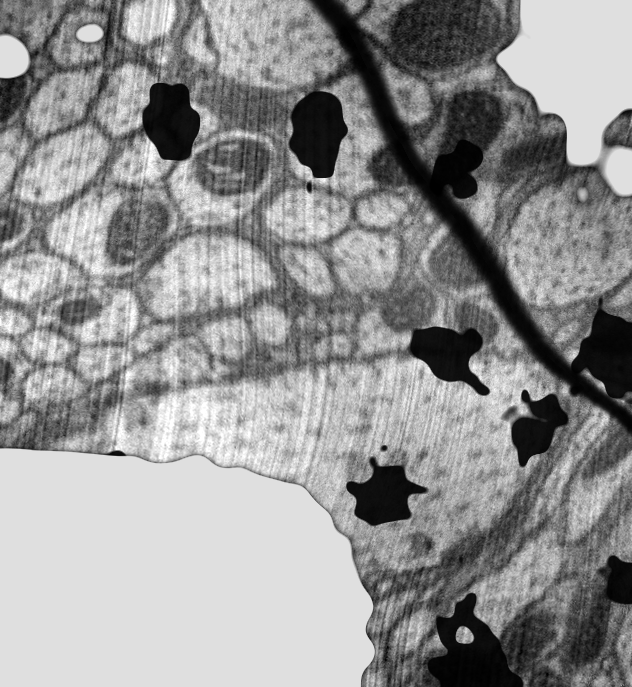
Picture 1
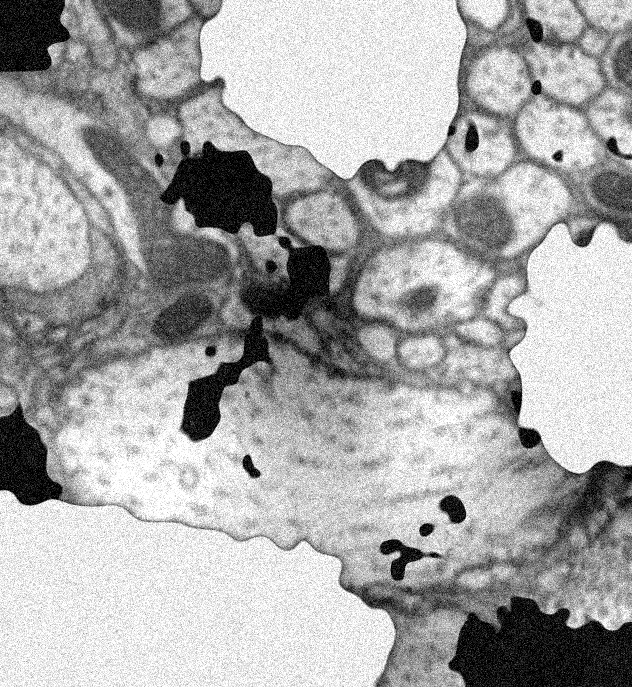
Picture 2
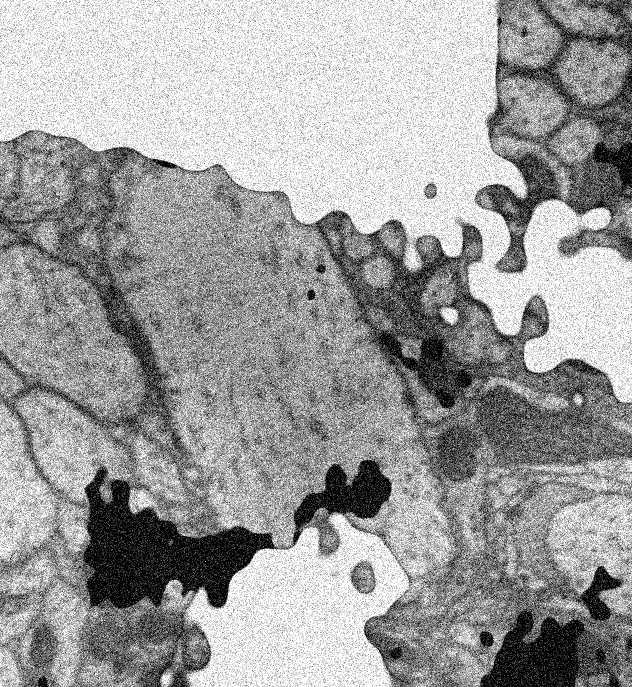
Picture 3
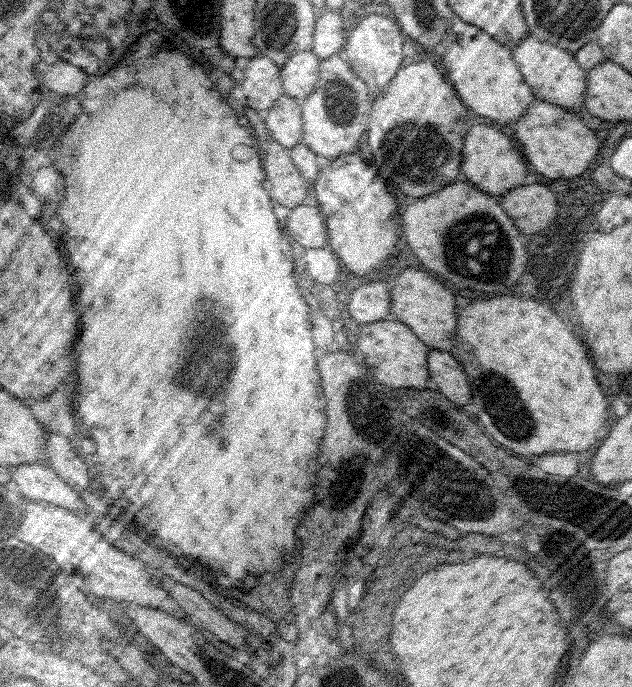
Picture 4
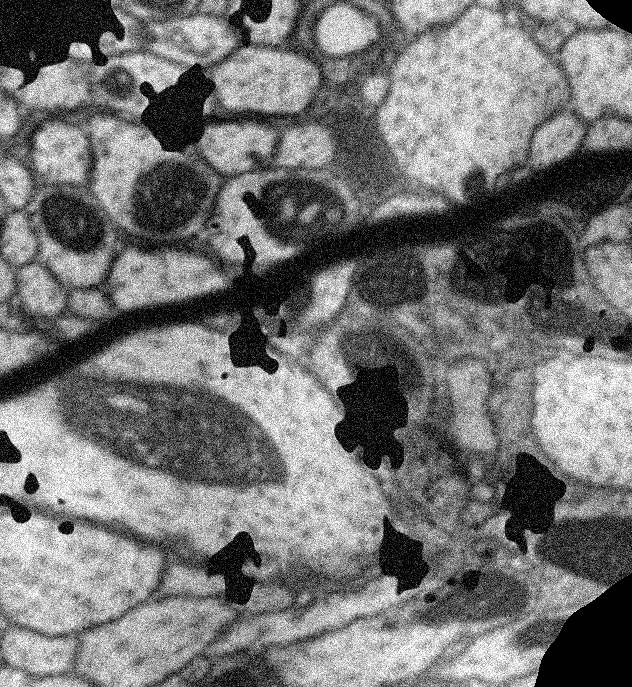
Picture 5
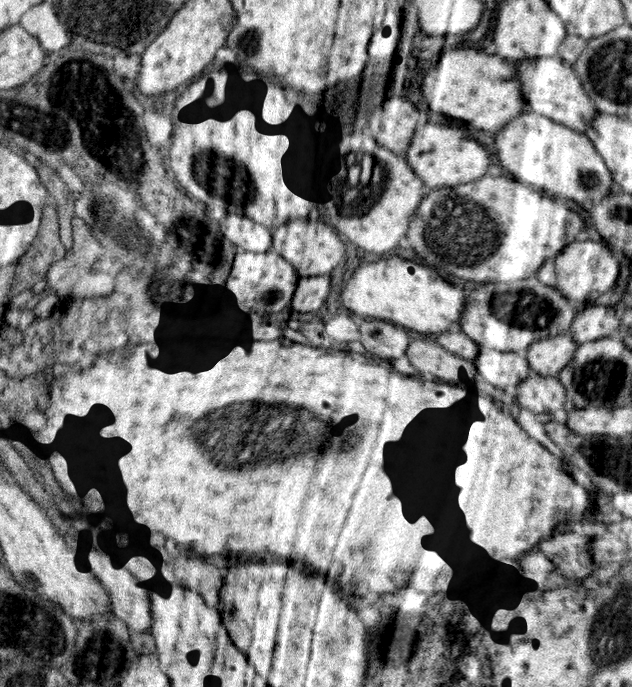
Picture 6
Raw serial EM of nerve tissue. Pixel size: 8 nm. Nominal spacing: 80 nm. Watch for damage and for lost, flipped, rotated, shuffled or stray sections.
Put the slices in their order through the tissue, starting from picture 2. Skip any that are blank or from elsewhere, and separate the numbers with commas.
2, 3, 1, 4, 6, 5

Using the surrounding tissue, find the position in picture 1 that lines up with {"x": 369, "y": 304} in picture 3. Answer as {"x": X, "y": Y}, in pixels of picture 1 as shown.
{"x": 303, "y": 356}

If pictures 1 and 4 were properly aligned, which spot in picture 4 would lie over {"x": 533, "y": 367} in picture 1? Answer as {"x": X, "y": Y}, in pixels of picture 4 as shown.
{"x": 289, "y": 560}

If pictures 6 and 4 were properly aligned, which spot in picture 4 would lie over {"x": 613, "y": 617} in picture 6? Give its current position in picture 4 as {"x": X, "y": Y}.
{"x": 14, "y": 7}

